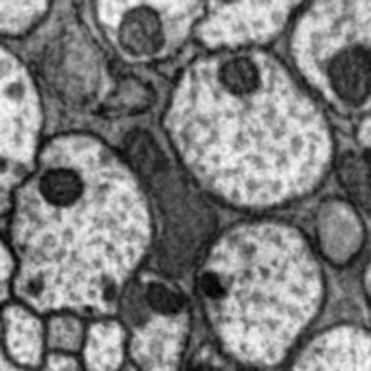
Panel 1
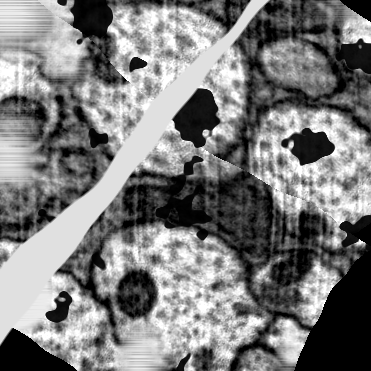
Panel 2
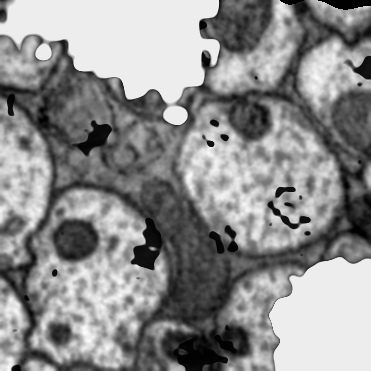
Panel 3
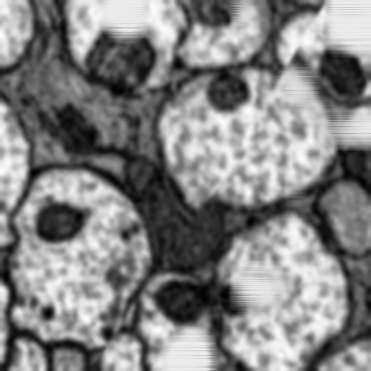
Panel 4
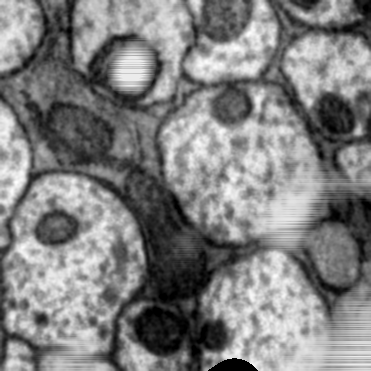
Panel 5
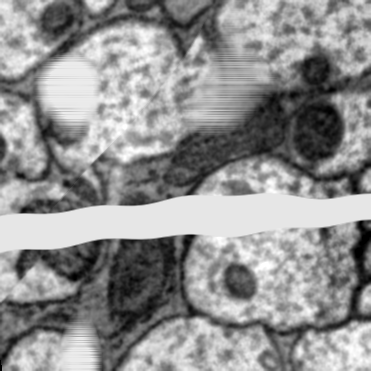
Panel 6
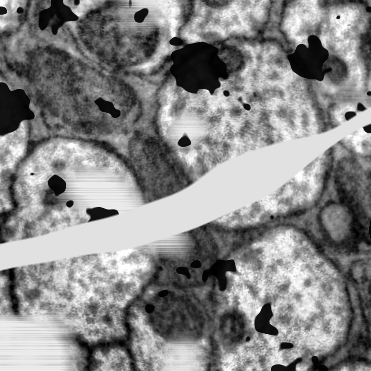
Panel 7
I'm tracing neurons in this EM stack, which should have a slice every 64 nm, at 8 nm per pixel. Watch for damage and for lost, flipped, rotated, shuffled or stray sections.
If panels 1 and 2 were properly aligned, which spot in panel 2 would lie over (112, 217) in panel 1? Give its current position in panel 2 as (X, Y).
(187, 266)

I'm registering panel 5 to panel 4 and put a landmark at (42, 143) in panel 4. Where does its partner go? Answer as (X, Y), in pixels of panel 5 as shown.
(43, 145)

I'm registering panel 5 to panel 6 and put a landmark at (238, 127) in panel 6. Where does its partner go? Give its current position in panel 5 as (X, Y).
(176, 253)

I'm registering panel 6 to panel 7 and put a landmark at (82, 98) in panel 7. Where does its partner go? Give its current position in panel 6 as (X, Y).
(144, 268)

